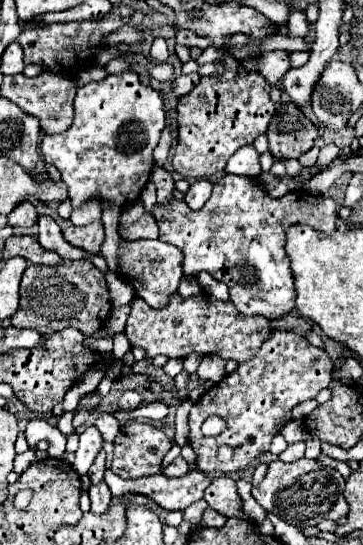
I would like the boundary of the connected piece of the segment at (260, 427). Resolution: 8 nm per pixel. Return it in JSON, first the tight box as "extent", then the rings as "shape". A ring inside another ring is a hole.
{"extent":[190,331,332,473],"shape":[[[270,331],[270,337],[262,343],[262,349],[244,363],[238,363],[236,371],[226,375],[220,383],[212,385],[190,411],[190,445],[198,453],[198,469],[206,473],[214,471],[240,471],[256,461],[270,449],[272,437],[290,419],[294,405],[314,399],[332,379],[332,359],[320,347],[310,345],[302,335],[292,331]],[[208,415],[220,415],[226,421],[226,429],[218,437],[204,437],[200,425]],[[226,445],[234,449],[234,457],[218,463],[218,453],[226,451]]]}

